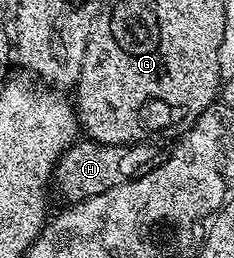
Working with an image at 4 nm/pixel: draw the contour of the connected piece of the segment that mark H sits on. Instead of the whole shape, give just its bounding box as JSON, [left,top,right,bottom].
[53,138,148,205]

